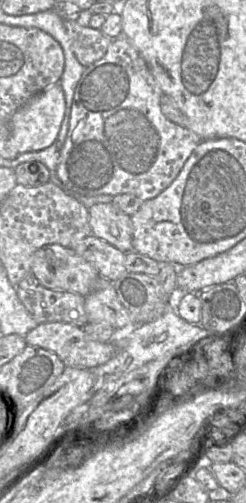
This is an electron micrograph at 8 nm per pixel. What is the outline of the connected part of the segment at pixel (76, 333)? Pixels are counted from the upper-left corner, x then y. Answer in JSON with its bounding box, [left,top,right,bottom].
[24,323,116,368]

